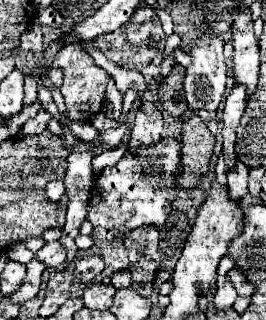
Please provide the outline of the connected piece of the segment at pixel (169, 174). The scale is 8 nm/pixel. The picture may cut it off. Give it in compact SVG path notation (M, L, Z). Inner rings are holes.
M167 138L161 140L157 146L141 148L137 154L139 156L129 154L117 166L105 168L105 172L101 172L91 190L91 200L87 208L87 220L95 226L95 244L93 248L89 248L89 254L121 254L121 270L129 266L123 244L125 234L145 224L163 226L171 210L171 202L177 194L175 178L181 162L181 142Z

